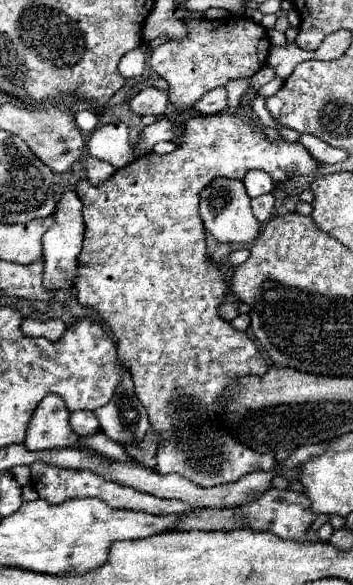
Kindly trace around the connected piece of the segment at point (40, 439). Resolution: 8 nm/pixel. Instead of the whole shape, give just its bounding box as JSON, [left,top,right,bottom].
[25,395,89,451]

